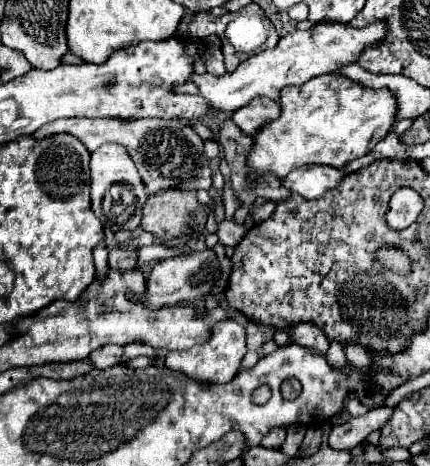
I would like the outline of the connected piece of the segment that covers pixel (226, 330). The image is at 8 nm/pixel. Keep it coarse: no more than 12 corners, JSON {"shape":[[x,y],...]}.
{"shape":[[220,320],[204,344],[168,352],[166,366],[198,382],[228,382],[246,332]]}

